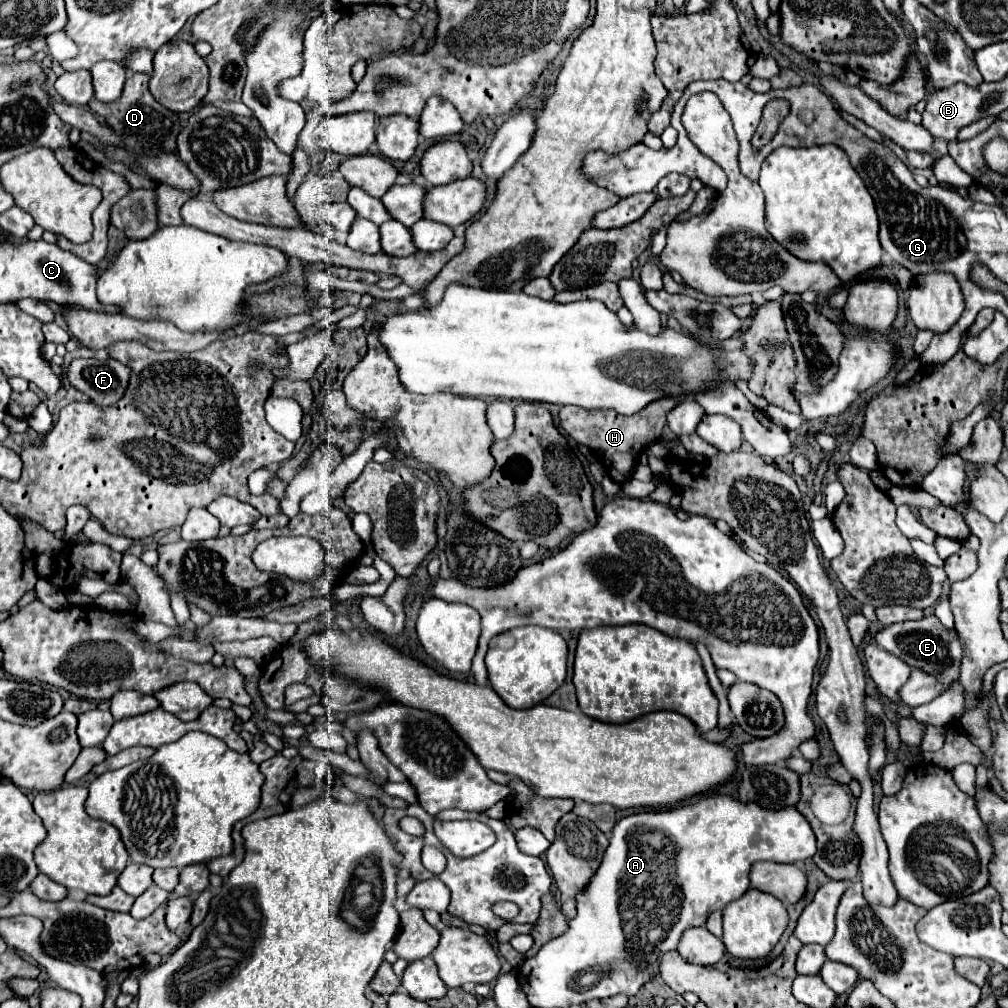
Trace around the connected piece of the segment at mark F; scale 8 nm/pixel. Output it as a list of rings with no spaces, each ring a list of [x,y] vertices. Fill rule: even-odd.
[[[77,358],[65,370],[65,380],[99,406],[115,406],[129,386],[129,376],[131,370],[113,358]]]

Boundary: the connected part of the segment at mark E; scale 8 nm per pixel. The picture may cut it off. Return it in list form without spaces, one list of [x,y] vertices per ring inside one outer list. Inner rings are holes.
[[[935,614],[915,622],[897,622],[897,624],[883,626],[875,634],[875,642],[883,650],[899,656],[911,668],[919,668],[931,676],[937,676],[939,682],[943,684],[943,692],[949,690],[953,682],[959,682],[959,666],[963,658],[963,646],[959,642],[959,634],[953,628],[951,630],[945,628]]]

